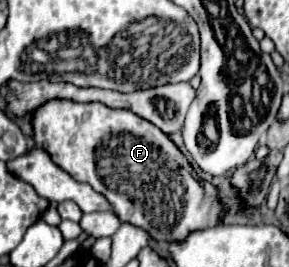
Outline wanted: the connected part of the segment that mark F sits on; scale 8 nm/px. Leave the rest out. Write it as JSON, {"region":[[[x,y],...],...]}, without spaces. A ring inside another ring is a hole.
{"region":[[[70,99],[46,101],[32,117],[34,145],[50,155],[58,167],[80,183],[88,183],[94,191],[108,197],[120,221],[144,227],[156,241],[184,239],[194,229],[218,223],[222,207],[216,203],[216,189],[196,179],[186,157],[176,145],[152,123],[126,109],[112,109],[104,103],[74,103]]]}

